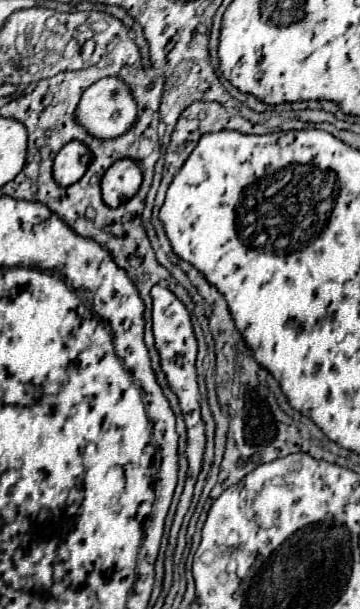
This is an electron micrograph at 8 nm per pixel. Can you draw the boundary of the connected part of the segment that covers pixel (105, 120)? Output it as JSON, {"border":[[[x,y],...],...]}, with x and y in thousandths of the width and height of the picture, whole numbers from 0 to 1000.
{"border":[[[281,128],[264,138],[253,138],[231,151],[208,181],[208,197],[264,227],[325,227],[369,207],[375,194],[381,194],[381,174],[364,158],[364,148],[331,128]]]}

